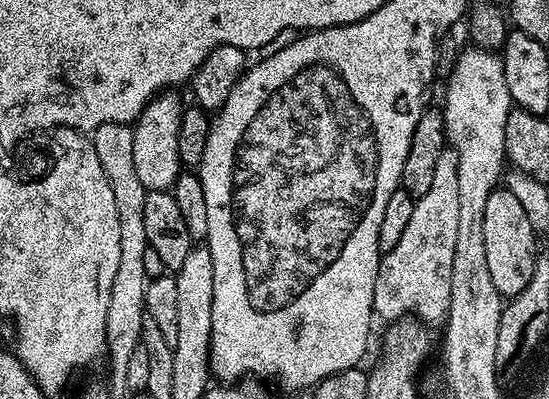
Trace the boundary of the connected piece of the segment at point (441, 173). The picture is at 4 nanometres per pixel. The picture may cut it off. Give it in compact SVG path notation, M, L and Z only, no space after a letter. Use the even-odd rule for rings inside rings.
M447 146L444 147L441 158L437 158L437 170L433 170L433 186L429 186L429 191L424 196L416 199L409 223L401 232L401 238L397 238L397 246L382 253L377 270L377 282L373 286L373 312L378 319L380 316L381 319L387 320L386 322L394 322L412 316L432 325L442 325L446 321L460 207L461 202L457 199L457 154Z

